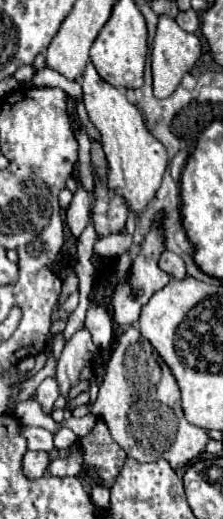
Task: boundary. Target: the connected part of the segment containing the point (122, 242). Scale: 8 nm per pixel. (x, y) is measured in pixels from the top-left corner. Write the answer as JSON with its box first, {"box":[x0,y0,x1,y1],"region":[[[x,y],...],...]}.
{"box":[95,213,135,257],"region":[[[129,213],[127,217],[127,227],[123,233],[115,233],[115,235],[107,235],[103,239],[95,241],[95,251],[101,257],[119,257],[125,251],[131,249],[131,241],[133,241],[133,231],[135,231],[135,213]]]}

